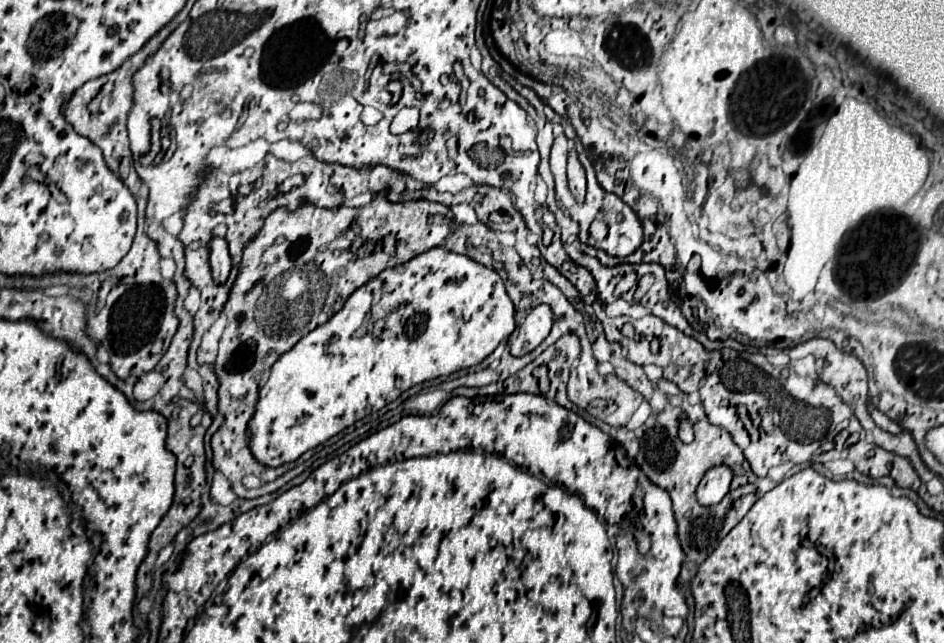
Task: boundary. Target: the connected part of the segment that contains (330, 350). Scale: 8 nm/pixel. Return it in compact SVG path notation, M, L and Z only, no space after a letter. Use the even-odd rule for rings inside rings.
M436 248L436 250L428 250L424 254L418 254L416 258L408 260L402 270L396 270L396 268L388 268L384 272L380 272L376 276L376 284L364 284L360 286L356 292L352 292L348 296L348 300L344 302L344 306L322 326L318 326L316 330L308 332L292 350L284 352L270 368L270 378L268 382L260 388L260 398L256 402L256 410L254 410L254 416L250 418L248 422L248 446L254 454L254 458L264 464L264 466L282 466L286 462L292 462L296 460L298 456L302 456L306 450L326 442L328 438L332 438L334 434L342 432L344 428L352 426L356 420L360 420L362 416L366 416L368 412L374 412L374 410L380 410L384 404L396 400L400 396L400 392L408 390L410 386L414 384L420 384L420 382L426 382L426 380L432 380L432 378L438 378L438 376L448 376L452 372L458 372L462 368L470 368L478 362L482 362L488 354L492 354L496 350L496 346L506 340L512 332L514 332L514 304L510 302L508 294L506 294L506 288L504 288L504 282L502 278L494 272L494 270L488 270L486 266L480 266L478 262L472 262L472 258L464 256L464 254L452 254L450 250L444 250L444 248ZM368 286L378 286L378 292L372 292L368 290Z

